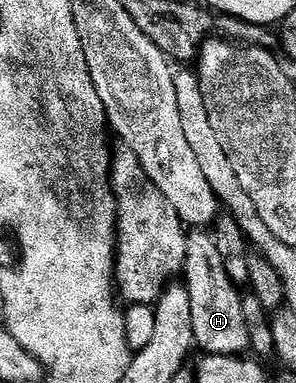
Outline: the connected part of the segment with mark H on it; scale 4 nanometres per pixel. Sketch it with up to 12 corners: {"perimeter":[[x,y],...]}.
{"perimeter":[[203,230],[187,236],[191,334],[212,356],[251,347],[241,296]]}

